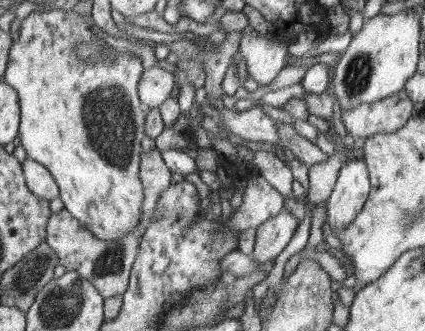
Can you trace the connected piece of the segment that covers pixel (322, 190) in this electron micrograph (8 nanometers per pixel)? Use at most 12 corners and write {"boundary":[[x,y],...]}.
{"boundary":[[347,150],[308,166],[309,203],[328,200]]}

